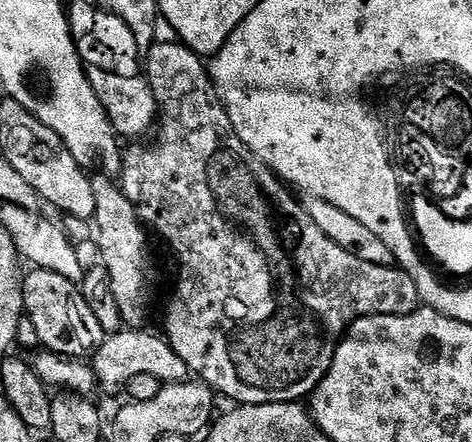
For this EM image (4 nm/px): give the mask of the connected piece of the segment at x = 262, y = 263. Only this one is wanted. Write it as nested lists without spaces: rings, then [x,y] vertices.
[[[178,40],[174,41],[156,41],[150,49],[146,50],[145,57],[147,57],[147,73],[145,72],[145,80],[150,85],[153,95],[155,96],[155,107],[157,110],[157,128],[154,130],[153,138],[155,142],[152,143],[148,149],[142,149],[142,144],[131,143],[123,149],[123,171],[121,174],[121,188],[123,194],[129,199],[129,203],[133,203],[135,214],[143,222],[144,226],[152,234],[155,233],[164,241],[165,244],[171,245],[173,252],[179,256],[179,286],[176,287],[176,297],[172,299],[171,306],[167,309],[167,333],[165,332],[165,340],[173,347],[173,351],[177,355],[181,355],[181,359],[185,359],[188,370],[203,384],[214,389],[216,394],[227,397],[232,397],[235,403],[239,405],[268,405],[269,403],[285,403],[286,401],[302,402],[304,399],[310,398],[315,389],[321,383],[321,379],[325,379],[325,375],[329,371],[329,367],[335,358],[335,348],[343,339],[343,334],[346,333],[348,327],[353,322],[361,320],[363,317],[376,317],[377,315],[409,315],[413,310],[420,308],[421,302],[419,300],[419,292],[417,291],[417,283],[412,277],[406,273],[405,270],[396,267],[395,265],[378,265],[377,263],[365,263],[365,259],[357,259],[357,255],[349,255],[349,251],[345,251],[341,247],[337,247],[337,243],[333,243],[333,239],[329,239],[329,235],[325,235],[325,231],[321,231],[321,227],[317,227],[317,223],[313,221],[311,216],[307,213],[306,208],[302,204],[295,202],[296,194],[284,182],[280,181],[271,169],[262,161],[257,159],[257,155],[253,155],[253,151],[249,151],[245,147],[245,143],[241,143],[241,139],[235,135],[235,128],[231,125],[231,120],[228,119],[227,113],[223,109],[221,99],[215,90],[215,84],[211,81],[209,76],[208,66],[205,64],[204,58],[200,57],[190,49],[188,45],[180,43]]]

